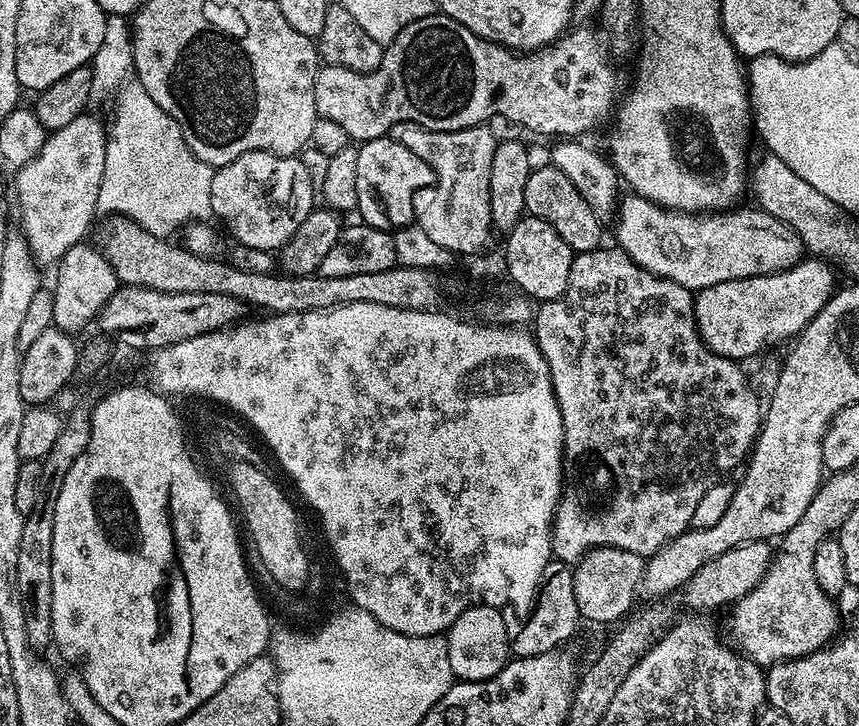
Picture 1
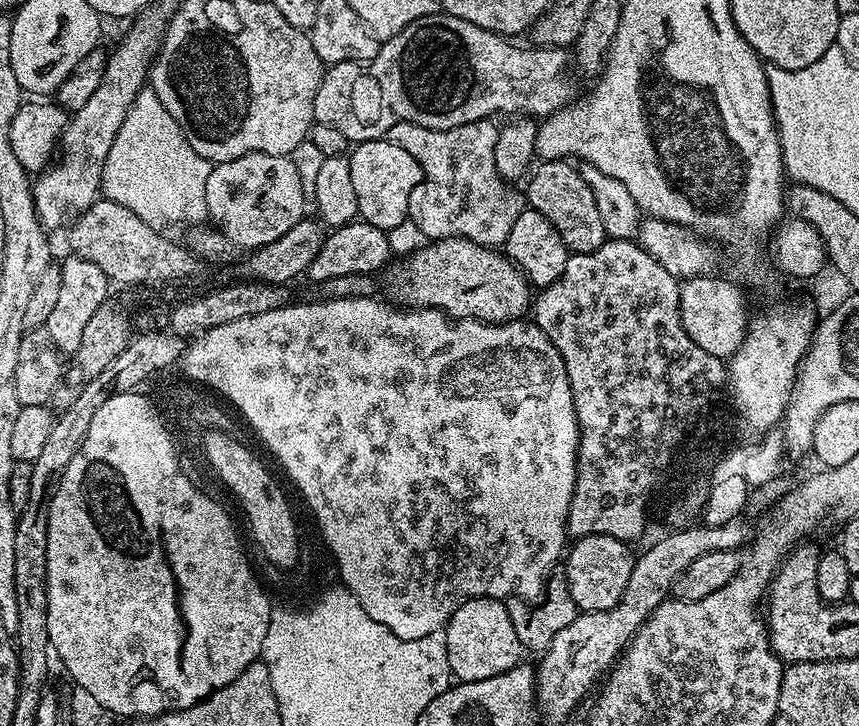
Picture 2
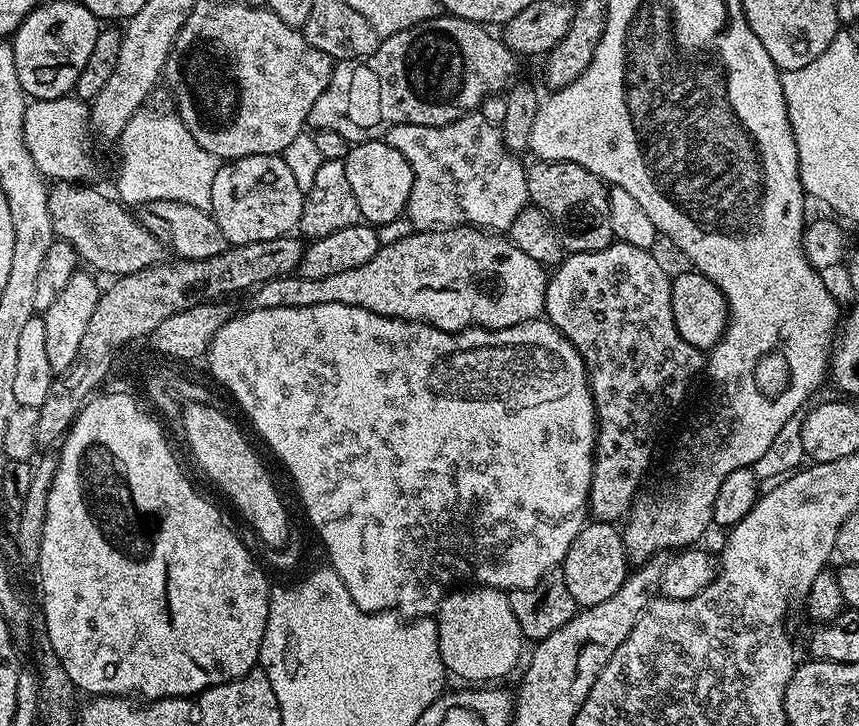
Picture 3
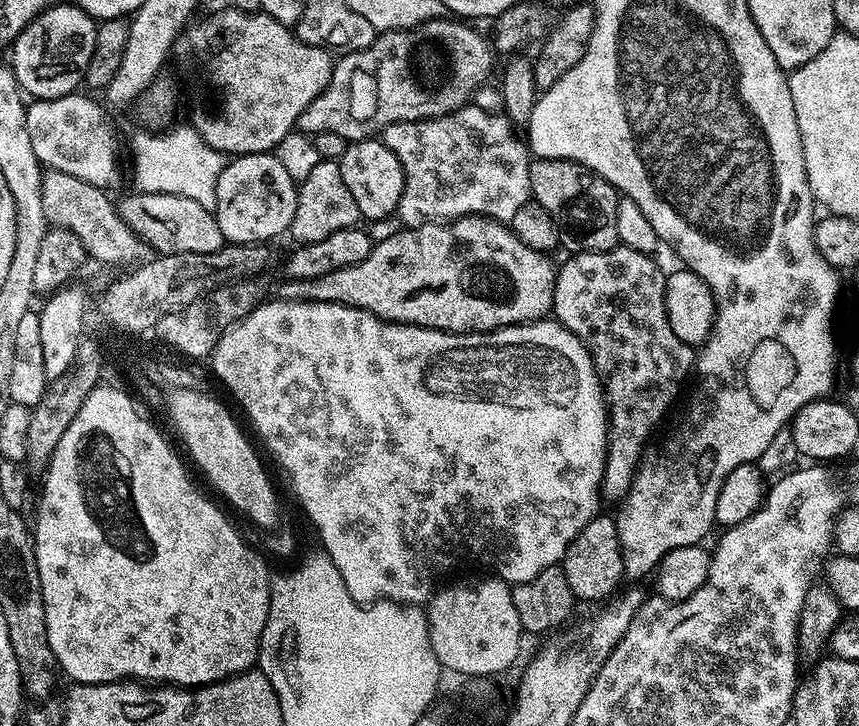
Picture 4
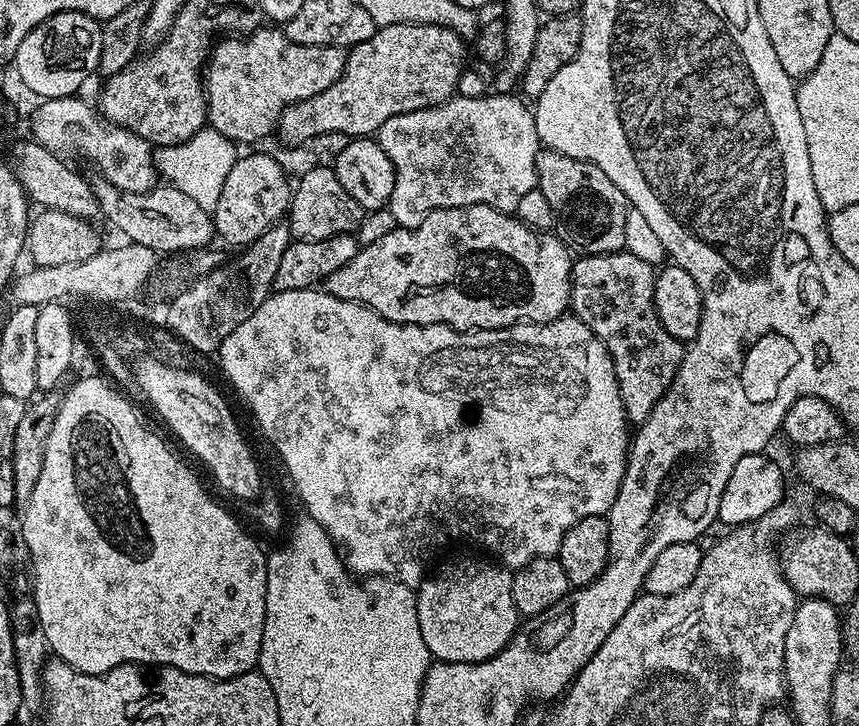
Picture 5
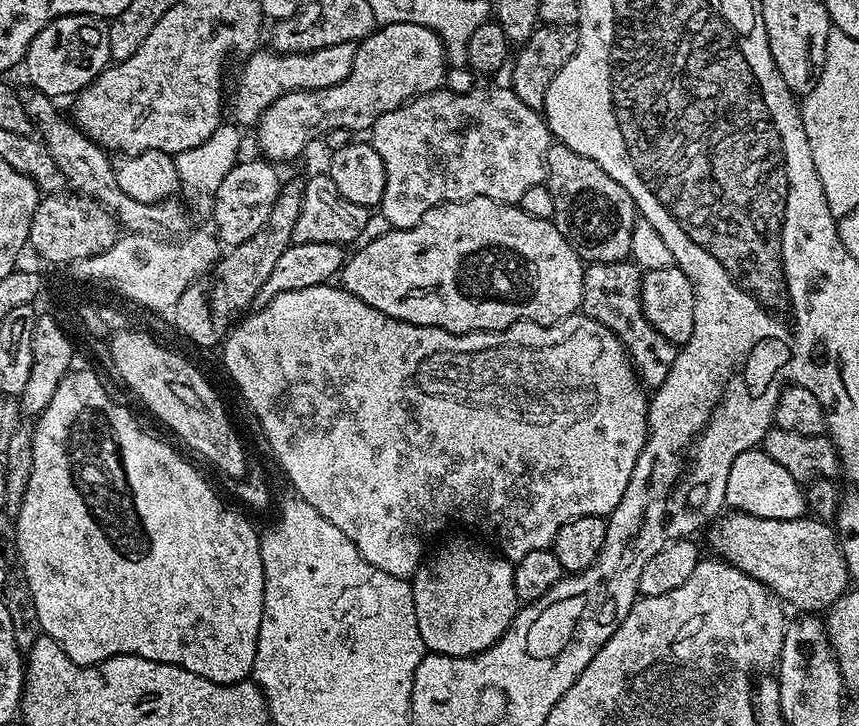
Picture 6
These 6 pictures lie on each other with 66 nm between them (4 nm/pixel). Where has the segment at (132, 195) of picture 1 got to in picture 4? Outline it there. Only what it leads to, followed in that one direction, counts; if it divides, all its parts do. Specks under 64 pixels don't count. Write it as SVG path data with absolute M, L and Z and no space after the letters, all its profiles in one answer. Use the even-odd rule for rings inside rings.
M175 128L161 134L144 134L148 136L137 138L135 187L141 192L161 192L192 198L198 202L198 206L215 209L222 154L211 148L195 128Z

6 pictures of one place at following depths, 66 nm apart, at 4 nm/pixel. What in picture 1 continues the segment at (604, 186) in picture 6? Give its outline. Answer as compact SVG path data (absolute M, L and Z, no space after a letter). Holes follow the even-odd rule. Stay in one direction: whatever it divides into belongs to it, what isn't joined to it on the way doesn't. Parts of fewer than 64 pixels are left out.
M551 166L533 167L532 173L526 178L524 210L527 215L537 216L550 222L550 226L554 226L554 230L558 230L562 242L566 242L566 246L570 246L573 253L594 252L601 247L601 221L598 219L596 211L586 202L586 198L582 198L582 194L574 186L574 182L570 182L570 178L566 178L566 174L562 174L562 170Z

